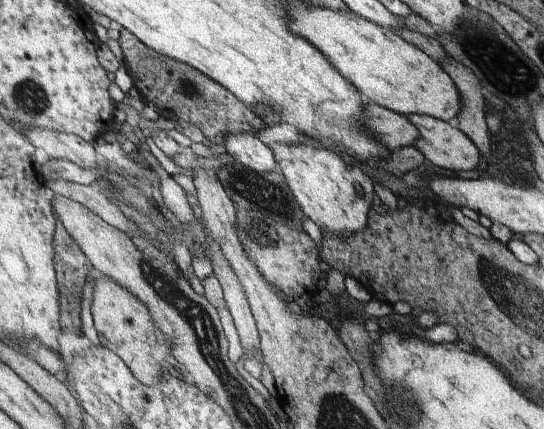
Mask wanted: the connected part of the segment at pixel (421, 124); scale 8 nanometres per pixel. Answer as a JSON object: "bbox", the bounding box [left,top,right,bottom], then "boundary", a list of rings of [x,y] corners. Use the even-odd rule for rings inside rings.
{"bbox":[405,114,483,172],"boundary":[[[413,114],[405,117],[419,130],[419,137],[414,141],[414,146],[424,155],[427,163],[437,165],[441,169],[451,169],[453,172],[471,171],[481,165],[483,155],[456,123],[444,122],[427,114]]]}

